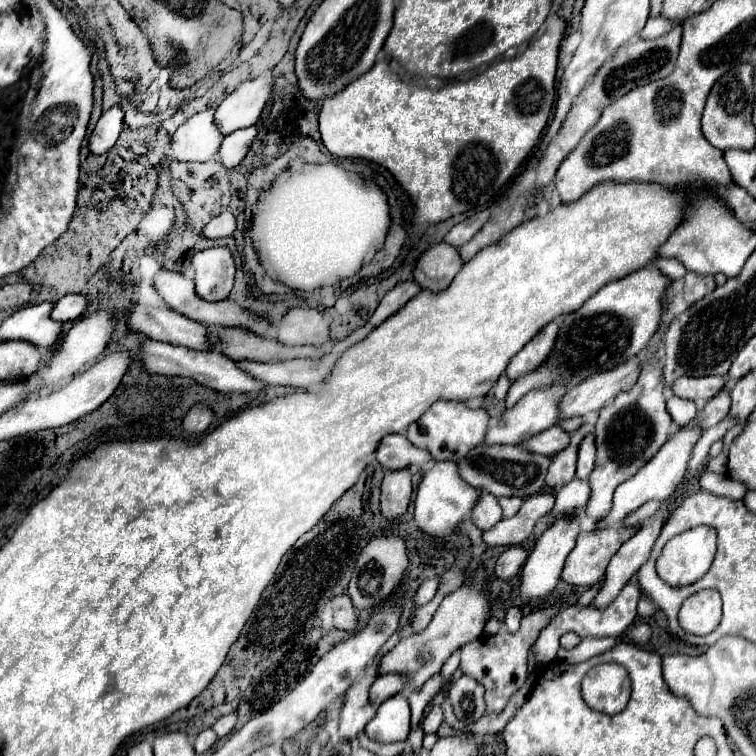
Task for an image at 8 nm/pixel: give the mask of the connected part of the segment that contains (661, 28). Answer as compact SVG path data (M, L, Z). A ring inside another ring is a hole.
M662 16L650 18L650 20L646 22L646 26L644 26L644 30L640 32L640 36L642 36L642 38L658 38L658 36L666 34L672 26L674 26L674 24L668 22L668 20L664 20Z

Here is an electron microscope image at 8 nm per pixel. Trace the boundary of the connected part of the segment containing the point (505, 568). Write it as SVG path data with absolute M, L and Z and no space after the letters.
M510 546L504 554L500 554L496 562L496 576L500 580L510 580L518 574L518 570L524 566L530 550L526 546Z

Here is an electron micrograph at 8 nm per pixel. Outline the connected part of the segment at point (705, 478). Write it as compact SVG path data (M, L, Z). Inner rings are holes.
M702 472L700 476L700 488L706 492L712 492L714 496L724 496L732 500L742 500L746 494L746 486L732 480L728 474L716 474L716 472Z

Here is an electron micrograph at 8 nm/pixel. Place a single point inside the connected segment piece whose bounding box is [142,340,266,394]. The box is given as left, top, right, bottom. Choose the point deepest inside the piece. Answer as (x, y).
(221, 373)

